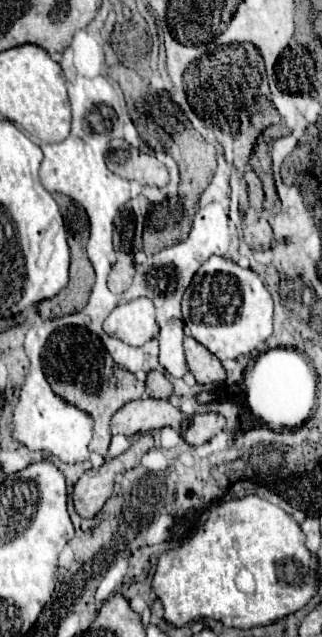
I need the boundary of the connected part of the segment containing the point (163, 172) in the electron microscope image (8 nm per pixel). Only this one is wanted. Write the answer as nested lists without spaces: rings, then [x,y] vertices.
[[[123,139],[111,141],[105,159],[107,159],[107,167],[123,179],[151,187],[165,187],[169,181],[167,167],[163,163],[159,163],[153,155],[141,153]]]

